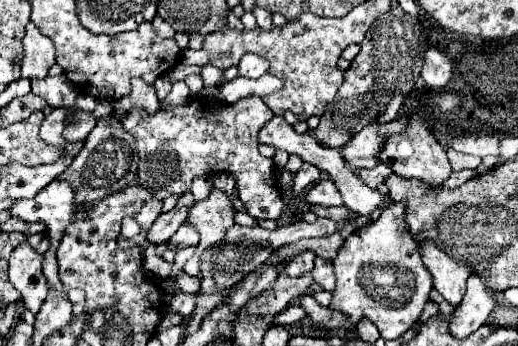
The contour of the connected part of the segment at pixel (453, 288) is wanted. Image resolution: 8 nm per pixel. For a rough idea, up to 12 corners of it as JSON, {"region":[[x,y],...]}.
{"region":[[416,237],[434,287],[450,305],[466,291],[470,267],[458,265],[434,243]]}

